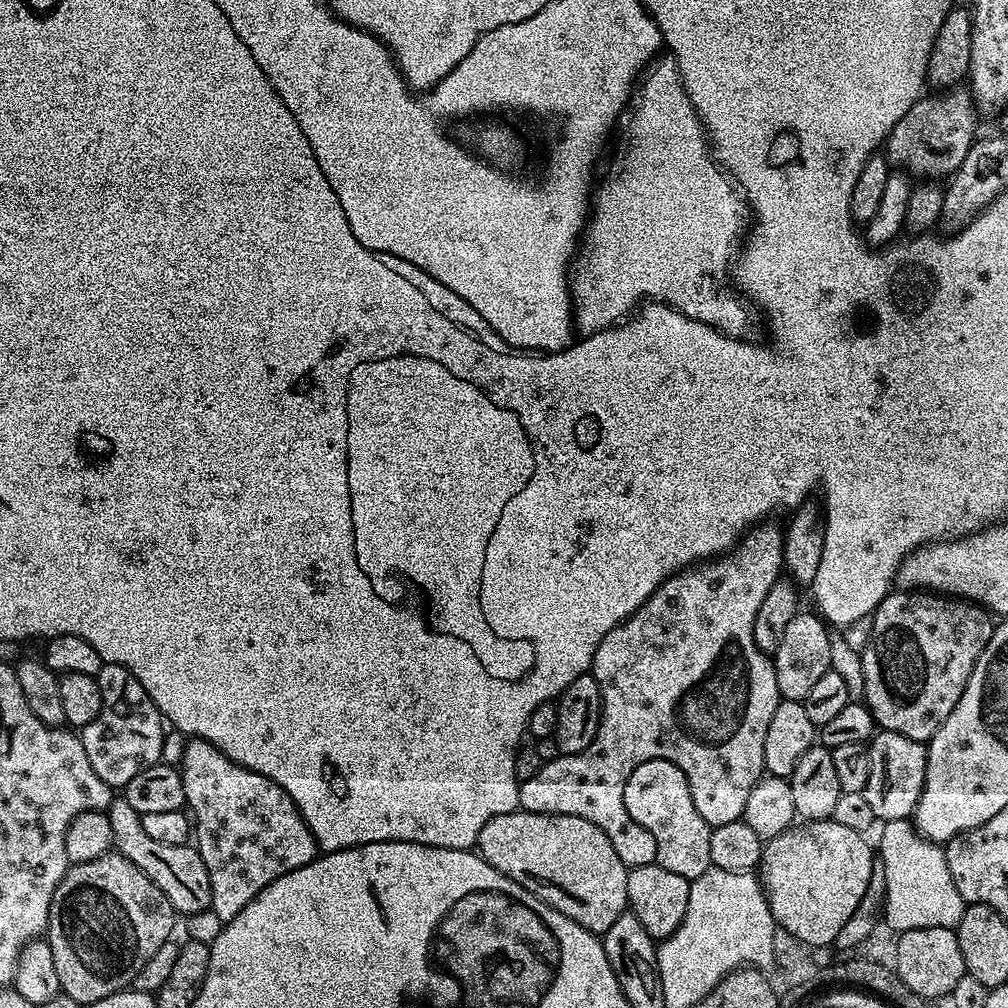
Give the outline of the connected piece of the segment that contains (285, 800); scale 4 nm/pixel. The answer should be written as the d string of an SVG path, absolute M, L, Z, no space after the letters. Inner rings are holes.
M192 738L187 743L178 767L186 790L184 802L194 821L194 847L210 874L210 911L227 922L270 882L316 859L318 845L282 786L243 768L210 742Z

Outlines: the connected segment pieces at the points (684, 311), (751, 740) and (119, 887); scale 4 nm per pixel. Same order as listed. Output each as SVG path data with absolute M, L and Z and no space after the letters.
M663 58L657 59L647 69L643 80L639 85L638 91L631 97L630 107L626 112L626 119L619 125L619 128L621 127L620 156L613 158L612 165L608 168L608 177L601 182L600 189L597 192L595 189L594 207L591 209L590 219L586 224L586 231L579 241L578 251L571 261L570 271L566 276L566 284L570 289L570 307L574 313L575 331L581 337L605 332L607 328L614 328L625 318L631 317L645 302L659 302L667 304L669 308L675 308L677 312L684 316L689 316L692 320L709 324L711 328L717 328L719 332L724 333L726 336L743 337L745 335L744 327L748 324L749 305L735 291L732 293L730 289L724 288L724 279L727 276L729 279L730 269L733 267L734 257L738 252L738 245L741 243L742 237L750 224L750 209L745 201L744 193L740 191L732 177L718 163L704 131L704 125L700 122L700 115L696 113L690 98L686 94L675 60L671 58L665 58L665 60Z
M761 522L755 528L748 529L740 543L731 552L719 558L689 566L677 572L669 580L664 580L662 586L658 586L658 590L654 590L654 594L650 594L648 601L635 614L626 618L618 626L614 626L614 630L610 630L610 634L606 634L606 638L602 638L598 650L592 655L590 674L600 687L600 725L596 731L594 742L590 742L590 746L586 746L586 750L582 750L578 754L560 755L556 760L545 760L543 766L538 770L538 774L534 774L534 778L521 780L520 808L525 812L537 812L547 816L577 816L586 818L586 822L594 822L594 826L598 826L598 830L602 830L606 834L606 838L610 838L610 846L614 846L618 858L622 858L622 862L629 870L656 863L656 847L650 830L638 826L638 822L634 822L634 818L630 818L630 814L626 814L626 798L624 797L626 778L630 778L634 766L638 766L642 762L651 760L674 762L674 766L678 766L682 770L682 774L686 774L690 794L694 798L694 806L698 806L698 814L702 814L702 818L706 818L706 822L713 828L741 819L746 810L746 798L750 798L750 790L754 790L760 777L765 775L762 746L766 742L766 726L770 726L770 718L774 718L774 710L782 699L778 690L775 663L765 652L758 650L758 646L754 642L754 618L758 618L758 606L762 606L762 598L766 598L766 590L770 590L770 586L774 586L774 582L781 579L783 568L783 531L779 527L776 529L772 522Z
M113 850L90 862L69 866L62 882L58 882L54 890L54 898L50 902L48 911L46 933L48 945L54 954L54 966L58 970L61 993L74 998L74 1002L78 1002L81 1006L91 1006L102 998L110 998L110 994L125 991L135 981L138 970L142 970L142 966L146 966L146 962L154 958L154 950L158 950L158 946L169 943L173 939L172 931L176 928L176 920L178 920L178 913L170 906L170 898L166 898L166 894L162 894L162 890L158 890L158 886L154 886L154 882L150 882L150 878L146 878L146 874L142 874L142 870L138 870L138 866L134 866L134 862L130 862L130 858L126 858L121 852Z

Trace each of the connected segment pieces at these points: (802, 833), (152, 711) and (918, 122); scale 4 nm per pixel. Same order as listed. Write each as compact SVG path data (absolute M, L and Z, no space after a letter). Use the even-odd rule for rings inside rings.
M830 819L797 823L765 843L758 876L768 898L772 917L783 931L818 949L835 941L838 930L850 922L850 914L858 910L858 902L862 902L862 894L866 894L866 886L870 886L874 848L864 839L861 833L849 830L846 826L838 826L838 822Z
M105 664L96 681L102 698L100 716L82 728L79 737L94 774L113 790L120 790L134 778L134 774L161 763L166 721L154 706L150 694L142 690L142 682L138 682L130 670L117 664Z
M964 86L940 90L932 95L936 96L921 96L914 102L914 106L910 106L910 110L906 110L906 114L902 114L887 138L886 155L895 167L896 164L900 167L897 169L907 170L913 177L948 178L958 170L958 166L962 166L962 162L966 162L966 154L970 154L972 145L978 139L978 108L971 91Z

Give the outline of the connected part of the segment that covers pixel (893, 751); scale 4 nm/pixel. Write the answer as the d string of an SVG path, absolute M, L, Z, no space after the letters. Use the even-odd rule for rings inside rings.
M877 731L868 744L870 754L870 778L866 778L864 797L870 802L877 821L907 820L915 813L918 798L926 782L927 747L914 738L906 738L897 732Z

